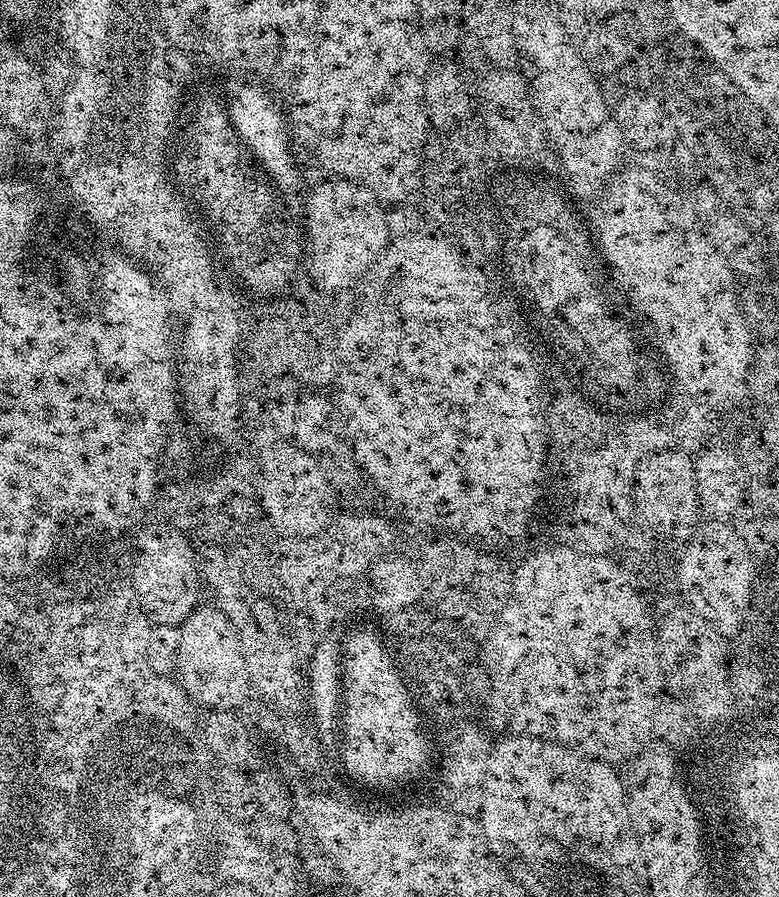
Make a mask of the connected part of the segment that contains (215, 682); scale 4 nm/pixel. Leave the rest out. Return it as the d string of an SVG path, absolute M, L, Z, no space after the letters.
M197 606L179 625L182 634L182 662L178 679L184 691L201 709L243 709L244 699L250 696L250 685L246 674L246 662L238 646L238 634L230 626L230 618L215 606Z

